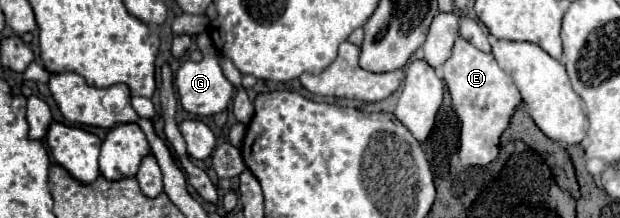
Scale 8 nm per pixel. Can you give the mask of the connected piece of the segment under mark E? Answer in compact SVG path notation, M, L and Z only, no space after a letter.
M462 37L456 39L452 57L442 65L442 77L452 95L454 111L462 123L460 127L460 149L458 157L462 165L488 165L498 155L500 135L510 123L514 109L520 105L522 97L512 81L512 77L500 69L492 53L476 49Z

